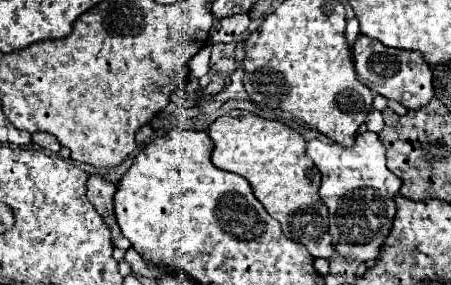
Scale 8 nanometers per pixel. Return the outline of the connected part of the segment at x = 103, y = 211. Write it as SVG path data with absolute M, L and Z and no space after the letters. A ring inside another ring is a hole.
M90 176L90 180L88 180L88 198L90 198L92 206L96 208L96 212L108 224L108 228L112 232L112 244L126 250L126 238L120 234L120 228L118 228L116 218L114 218L114 208L112 208L114 192L116 192L114 184L102 180L100 176Z

